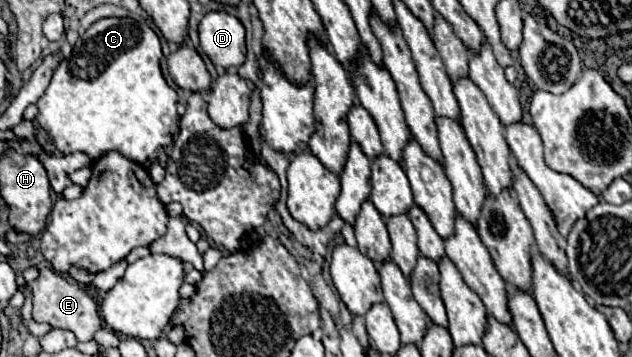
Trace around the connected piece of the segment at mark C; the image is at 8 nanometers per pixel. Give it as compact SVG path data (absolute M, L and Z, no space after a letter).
M102 18L98 22L94 22L74 44L72 48L72 56L70 60L66 58L64 62L60 62L60 66L56 68L54 76L52 76L52 82L50 86L46 88L46 92L42 94L42 98L36 102L38 106L38 122L44 130L48 130L48 134L52 136L56 148L62 152L62 154L72 154L72 152L84 152L88 154L92 160L100 158L102 154L106 154L108 150L116 150L120 152L122 156L142 164L148 156L152 156L158 148L164 148L172 142L172 130L178 130L180 116L177 112L178 94L174 88L170 88L162 76L162 70L160 70L160 56L162 56L162 50L160 50L160 40L156 36L156 32L152 28L148 28L144 22L136 22L132 18Z

